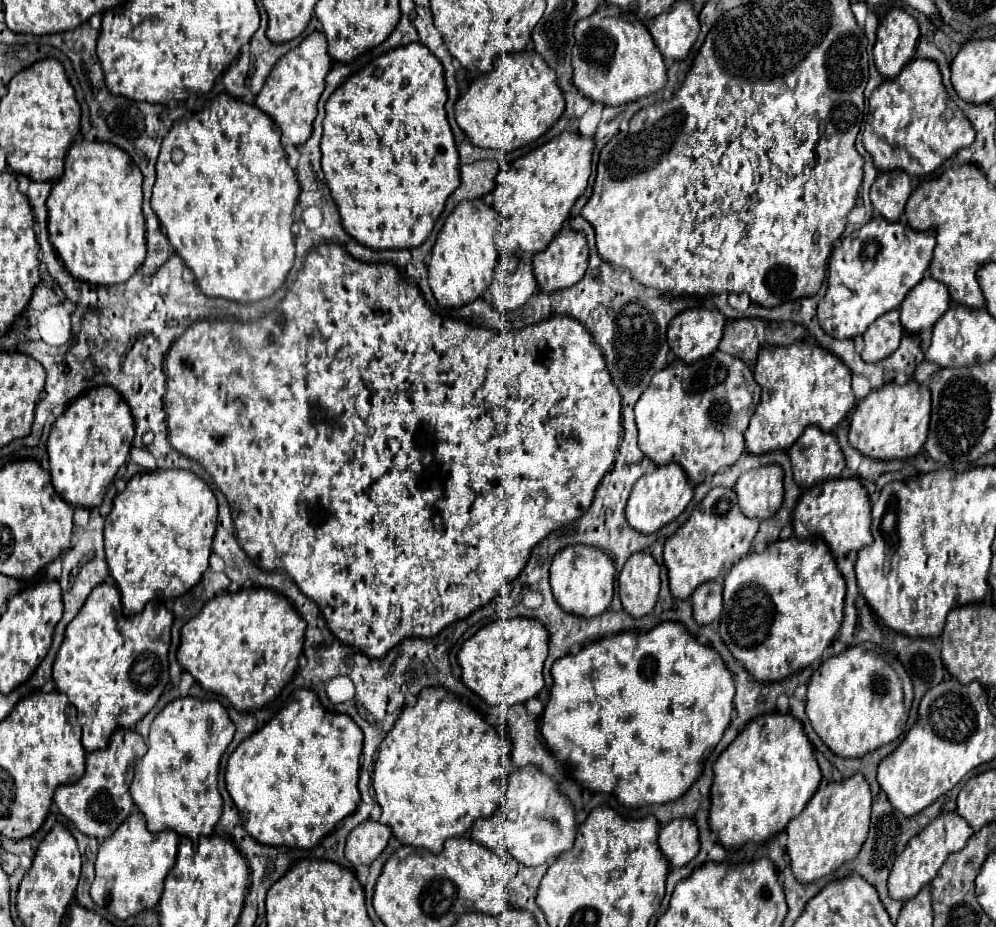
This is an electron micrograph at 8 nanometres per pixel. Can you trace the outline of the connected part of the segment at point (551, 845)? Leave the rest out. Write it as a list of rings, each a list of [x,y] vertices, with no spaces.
[[[524,766],[510,776],[506,816],[510,822],[506,824],[506,848],[524,866],[548,864],[574,846],[578,824],[572,802],[558,790],[552,776],[542,774],[540,766]]]

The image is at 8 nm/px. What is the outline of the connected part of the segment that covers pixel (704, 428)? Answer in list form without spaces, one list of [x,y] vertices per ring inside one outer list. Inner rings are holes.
[[[720,350],[712,352],[708,358],[702,358],[694,364],[684,364],[676,360],[674,364],[666,366],[652,378],[648,390],[636,402],[636,426],[638,426],[638,446],[640,450],[658,466],[676,462],[680,464],[692,484],[708,482],[720,468],[732,466],[740,454],[744,452],[744,430],[760,402],[760,386],[754,382],[750,368],[730,354]],[[724,370],[724,378],[718,380],[716,372]]]

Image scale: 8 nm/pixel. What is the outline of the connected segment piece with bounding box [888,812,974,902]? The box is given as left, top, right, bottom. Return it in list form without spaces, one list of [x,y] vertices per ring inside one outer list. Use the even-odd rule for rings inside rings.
[[[956,812],[938,814],[920,834],[916,834],[916,838],[912,838],[912,842],[908,842],[904,852],[896,858],[894,868],[890,872],[890,878],[888,878],[890,896],[894,900],[900,900],[900,902],[906,902],[906,900],[914,898],[920,892],[922,886],[930,884],[932,878],[936,878],[936,874],[938,874],[940,866],[946,862],[946,858],[952,852],[958,852],[958,850],[964,848],[966,840],[972,834],[974,834],[974,830]]]

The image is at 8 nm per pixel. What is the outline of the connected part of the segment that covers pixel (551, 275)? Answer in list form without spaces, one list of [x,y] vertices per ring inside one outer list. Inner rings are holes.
[[[560,230],[546,250],[534,254],[532,266],[542,292],[556,292],[576,284],[588,266],[586,236],[576,230]]]

